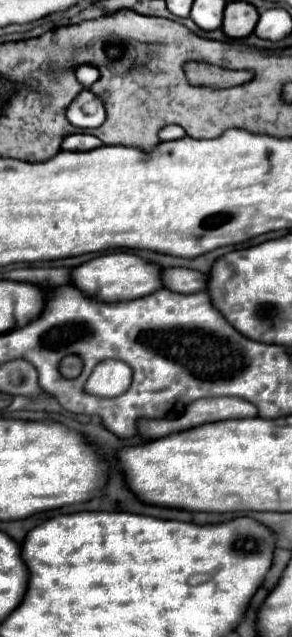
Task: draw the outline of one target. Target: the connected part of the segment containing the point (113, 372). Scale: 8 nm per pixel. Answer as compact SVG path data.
M119 360L100 362L88 378L84 391L103 398L112 398L122 394L132 382L132 370Z

